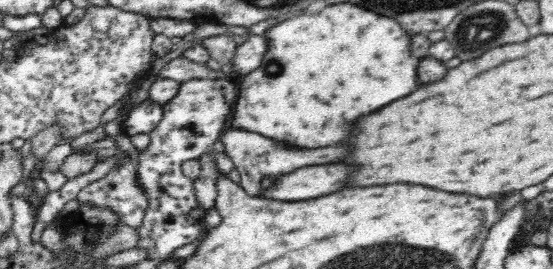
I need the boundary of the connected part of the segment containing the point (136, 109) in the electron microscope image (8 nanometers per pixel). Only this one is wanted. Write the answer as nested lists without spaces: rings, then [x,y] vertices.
[[[149,97],[146,101],[134,106],[125,119],[124,130],[126,135],[138,133],[150,133],[163,116],[163,105],[152,101]]]

